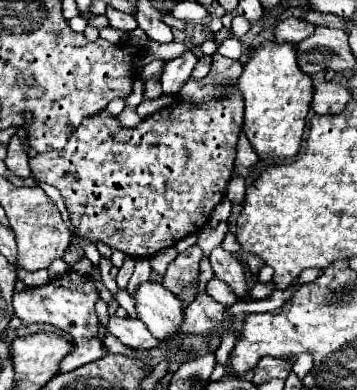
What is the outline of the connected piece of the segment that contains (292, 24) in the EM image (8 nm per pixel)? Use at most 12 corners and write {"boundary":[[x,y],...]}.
{"boundary":[[285,18],[275,28],[277,42],[301,42],[315,24]]}

